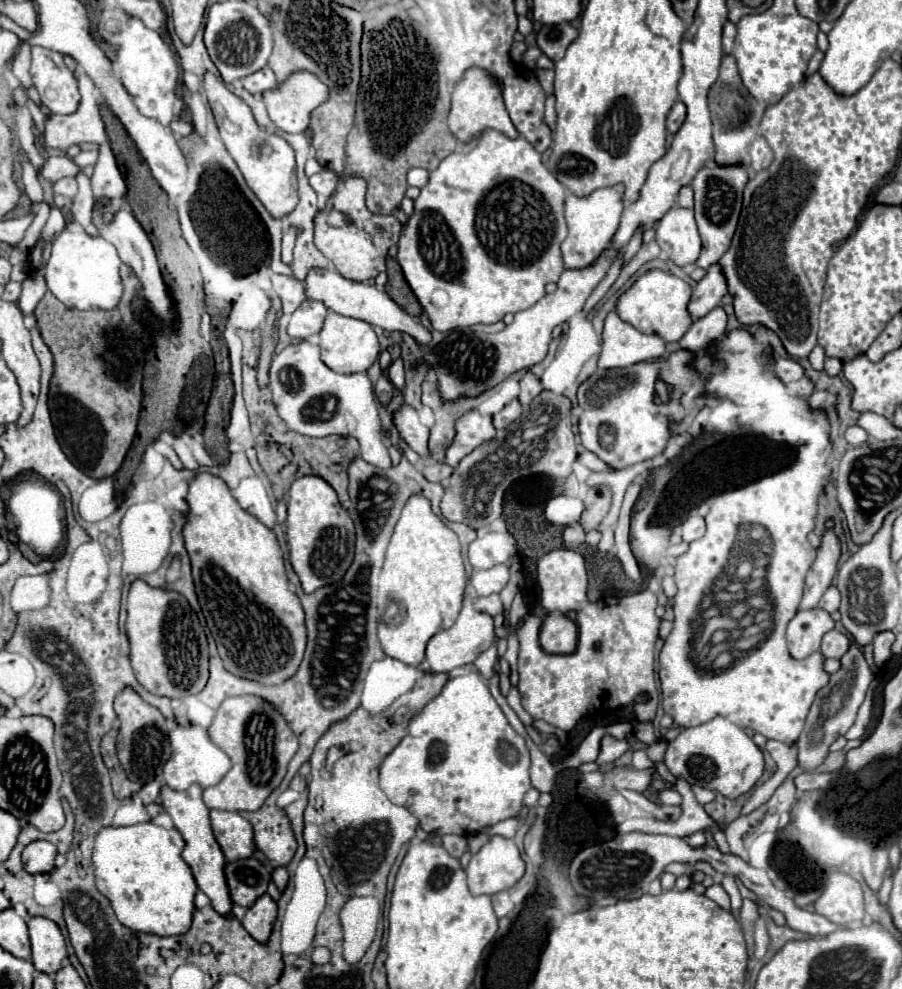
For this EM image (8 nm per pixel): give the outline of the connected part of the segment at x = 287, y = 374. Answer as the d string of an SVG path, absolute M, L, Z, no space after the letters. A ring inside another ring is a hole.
M302 340L298 344L286 346L280 354L274 356L270 368L270 390L280 418L294 432L314 438L330 434L356 436L360 440L360 454L368 464L376 468L390 468L390 456L382 442L382 426L372 382L366 374L344 376L330 370L320 360L320 348L308 340ZM322 410L330 414L324 414Z

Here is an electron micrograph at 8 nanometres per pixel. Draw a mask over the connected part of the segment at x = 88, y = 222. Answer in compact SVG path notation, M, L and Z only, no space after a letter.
M80 170L78 176L78 194L72 200L72 218L94 238L100 236L98 228L92 222L92 190L90 190L90 178Z

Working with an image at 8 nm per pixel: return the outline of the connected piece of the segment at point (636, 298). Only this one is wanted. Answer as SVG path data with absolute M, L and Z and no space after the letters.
M650 270L648 274L638 278L628 292L620 296L616 312L622 320L630 322L636 330L644 334L658 334L664 342L678 342L692 326L692 314L688 312L690 298L692 288L684 280L676 278L670 272Z

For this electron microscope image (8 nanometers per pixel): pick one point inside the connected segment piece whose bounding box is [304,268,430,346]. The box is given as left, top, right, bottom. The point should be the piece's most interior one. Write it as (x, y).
(361, 300)

